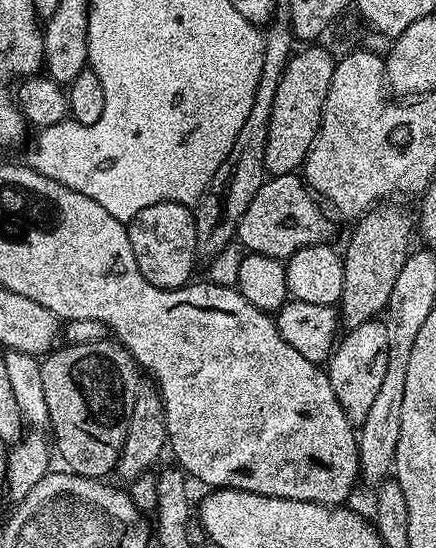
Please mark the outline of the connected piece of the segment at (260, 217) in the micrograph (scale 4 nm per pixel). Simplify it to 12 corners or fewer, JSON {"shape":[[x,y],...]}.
{"shape":[[296,173],[272,175],[237,221],[250,254],[288,260],[329,222]]}

